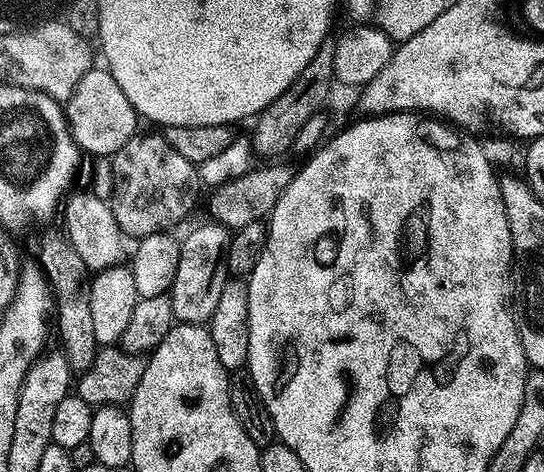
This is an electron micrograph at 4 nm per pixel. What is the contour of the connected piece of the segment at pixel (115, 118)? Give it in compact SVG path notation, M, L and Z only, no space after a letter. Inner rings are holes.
M93 67L86 75L82 75L82 79L78 79L78 85L68 96L63 111L72 142L85 154L92 153L93 158L111 158L113 153L117 153L138 133L136 108L130 103L130 99L126 99L126 91L118 87L112 72L104 67Z

